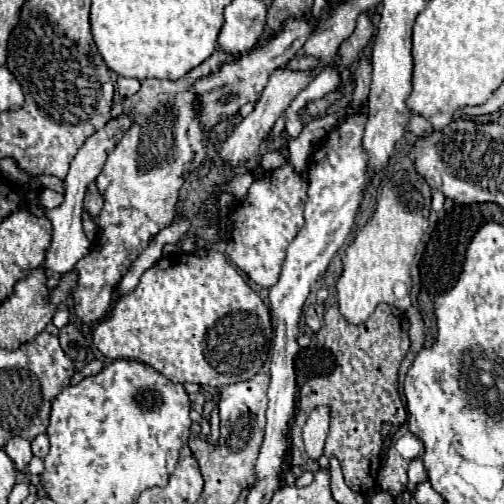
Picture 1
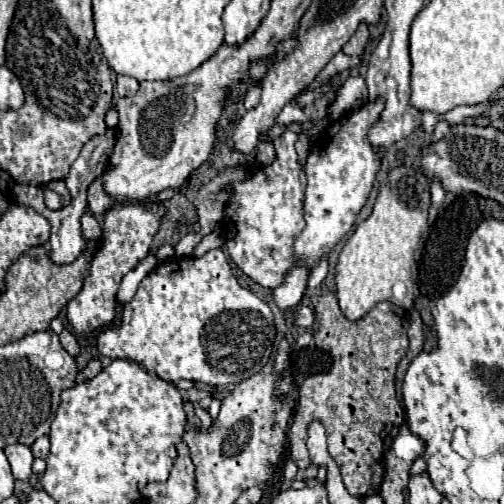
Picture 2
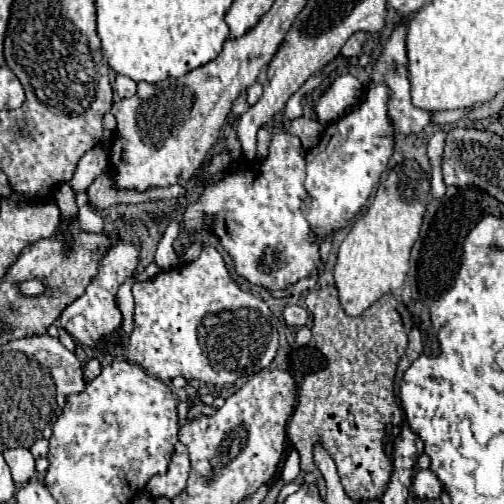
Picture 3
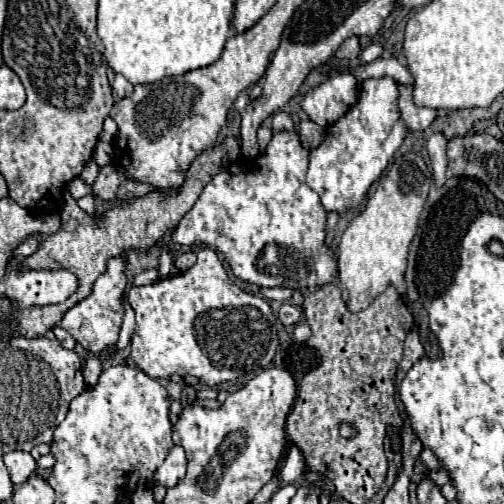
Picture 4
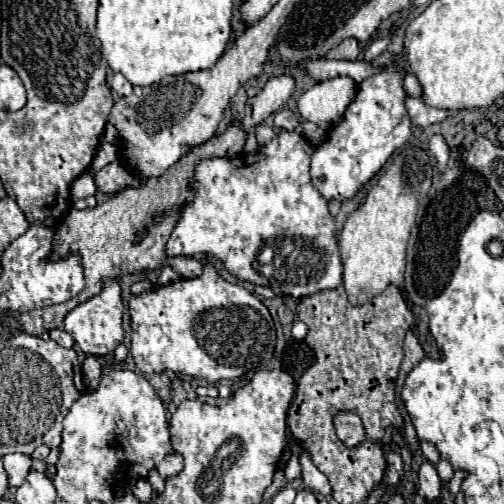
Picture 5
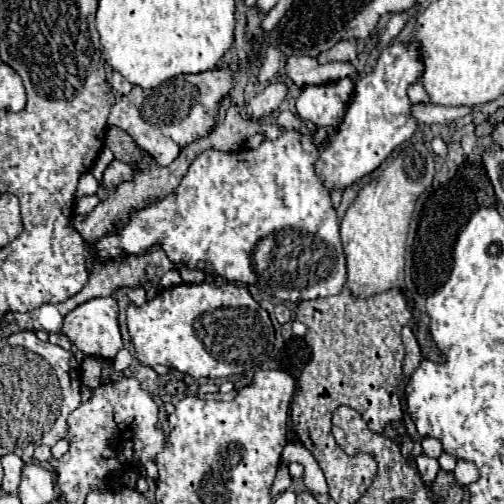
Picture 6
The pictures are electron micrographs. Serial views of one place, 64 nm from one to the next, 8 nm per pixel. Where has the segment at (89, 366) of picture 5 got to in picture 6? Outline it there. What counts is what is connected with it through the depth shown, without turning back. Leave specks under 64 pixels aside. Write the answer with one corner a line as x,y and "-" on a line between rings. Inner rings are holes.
86,356
82,362
82,384
93,392
101,384
102,362
101,358

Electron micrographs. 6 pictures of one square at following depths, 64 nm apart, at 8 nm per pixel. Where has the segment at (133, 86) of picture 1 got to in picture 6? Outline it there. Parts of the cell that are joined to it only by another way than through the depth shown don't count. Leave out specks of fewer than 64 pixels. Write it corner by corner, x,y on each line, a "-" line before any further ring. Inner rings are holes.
114,72
114,74
112,74
110,86
112,86
118,94
128,94
128,92
132,90
132,84
130,84
122,74
118,74
118,72

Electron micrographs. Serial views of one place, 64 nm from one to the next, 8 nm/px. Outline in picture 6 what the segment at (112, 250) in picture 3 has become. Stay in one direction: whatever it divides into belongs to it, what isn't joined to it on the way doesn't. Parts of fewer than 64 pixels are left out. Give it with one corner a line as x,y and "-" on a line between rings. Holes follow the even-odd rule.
110,294
106,298
92,298
88,302
76,306
70,314
66,314
62,332
86,356
98,356
98,358
112,360
118,354
118,350
122,348
122,336
120,336
120,328
118,328
118,302
116,302
114,294

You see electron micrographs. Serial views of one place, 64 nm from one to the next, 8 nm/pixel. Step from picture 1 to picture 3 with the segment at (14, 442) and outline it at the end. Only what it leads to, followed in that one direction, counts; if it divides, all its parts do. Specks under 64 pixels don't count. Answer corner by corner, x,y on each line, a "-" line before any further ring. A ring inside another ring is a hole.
6,448
4,458
12,470
12,478
16,484
26,484
34,474
34,456
26,448

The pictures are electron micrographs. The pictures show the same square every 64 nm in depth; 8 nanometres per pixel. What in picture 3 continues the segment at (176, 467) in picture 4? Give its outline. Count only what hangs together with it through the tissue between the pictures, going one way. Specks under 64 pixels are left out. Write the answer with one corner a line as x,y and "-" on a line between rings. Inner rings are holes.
178,442
168,472
164,476
154,476
146,484
144,492
148,492
152,498
166,498
172,502
176,496
180,496
186,490
188,474
190,474
188,450
182,442

